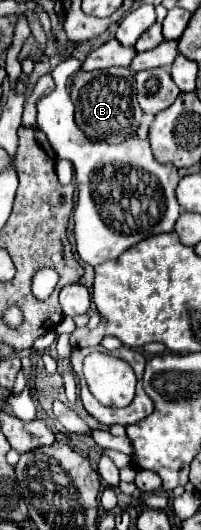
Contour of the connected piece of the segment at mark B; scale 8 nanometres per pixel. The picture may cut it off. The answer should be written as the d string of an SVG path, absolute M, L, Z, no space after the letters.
M111 67L103 71L77 71L73 75L71 99L75 105L75 121L93 141L121 143L129 135L135 135L137 125L141 123L141 107L137 103L135 75L125 67Z

